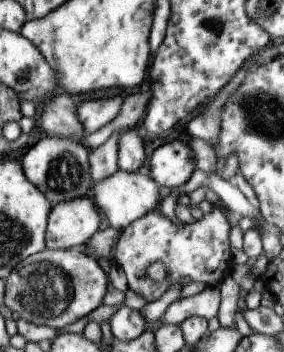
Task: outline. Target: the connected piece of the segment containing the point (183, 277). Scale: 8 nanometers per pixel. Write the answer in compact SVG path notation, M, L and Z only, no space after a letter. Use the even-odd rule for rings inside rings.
M213 206L213 210L202 220L193 221L182 228L177 228L162 213L158 208L121 231L112 261L126 273L128 289L141 296L146 303L152 303L178 282L182 287L197 281L206 287L220 286L231 275L233 266L229 246L231 227L223 209ZM157 260L164 262L168 276L163 281L153 282L146 276L146 268Z

